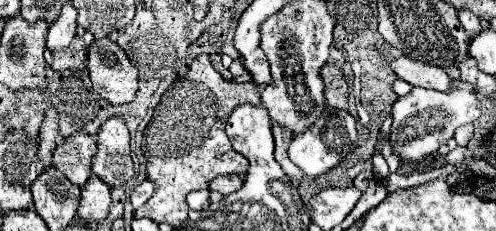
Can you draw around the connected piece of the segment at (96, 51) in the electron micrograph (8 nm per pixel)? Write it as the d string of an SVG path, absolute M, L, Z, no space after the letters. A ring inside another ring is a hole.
M95 39L87 49L87 69L93 89L111 105L129 103L137 91L137 69L129 63L125 51L111 41Z

